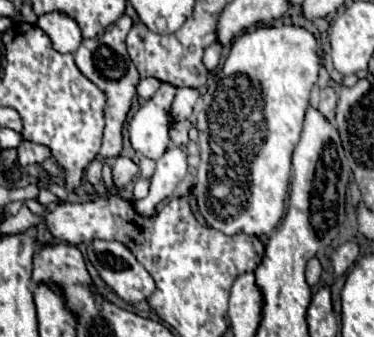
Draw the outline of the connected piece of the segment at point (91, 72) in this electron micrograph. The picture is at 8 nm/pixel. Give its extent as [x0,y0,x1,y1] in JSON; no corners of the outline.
[75,16,139,158]

